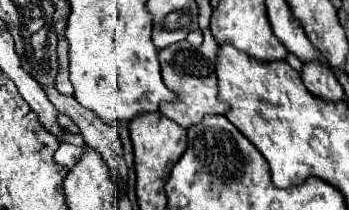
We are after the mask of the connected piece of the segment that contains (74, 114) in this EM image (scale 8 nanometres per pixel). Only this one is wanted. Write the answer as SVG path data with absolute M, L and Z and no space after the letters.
M46 84L42 88L44 88L48 100L60 112L68 114L74 120L74 124L80 128L84 140L104 156L104 160L110 164L110 168L118 168L118 158L122 158L122 144L120 144L116 130L112 126L104 124L98 116L94 116L94 112L80 106L74 96L60 94L54 84Z

